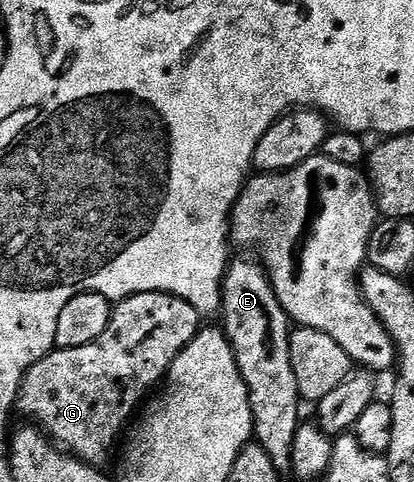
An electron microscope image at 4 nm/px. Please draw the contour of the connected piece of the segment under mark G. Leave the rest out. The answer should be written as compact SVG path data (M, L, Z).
M138 293L127 297L112 308L109 327L105 327L105 331L101 331L93 343L72 349L54 348L23 376L21 407L23 405L24 415L32 417L35 420L32 422L71 456L80 457L86 465L106 466L129 422L152 392L150 389L166 378L173 359L177 359L183 348L199 334L199 321L201 315L198 311L180 297L168 293Z

